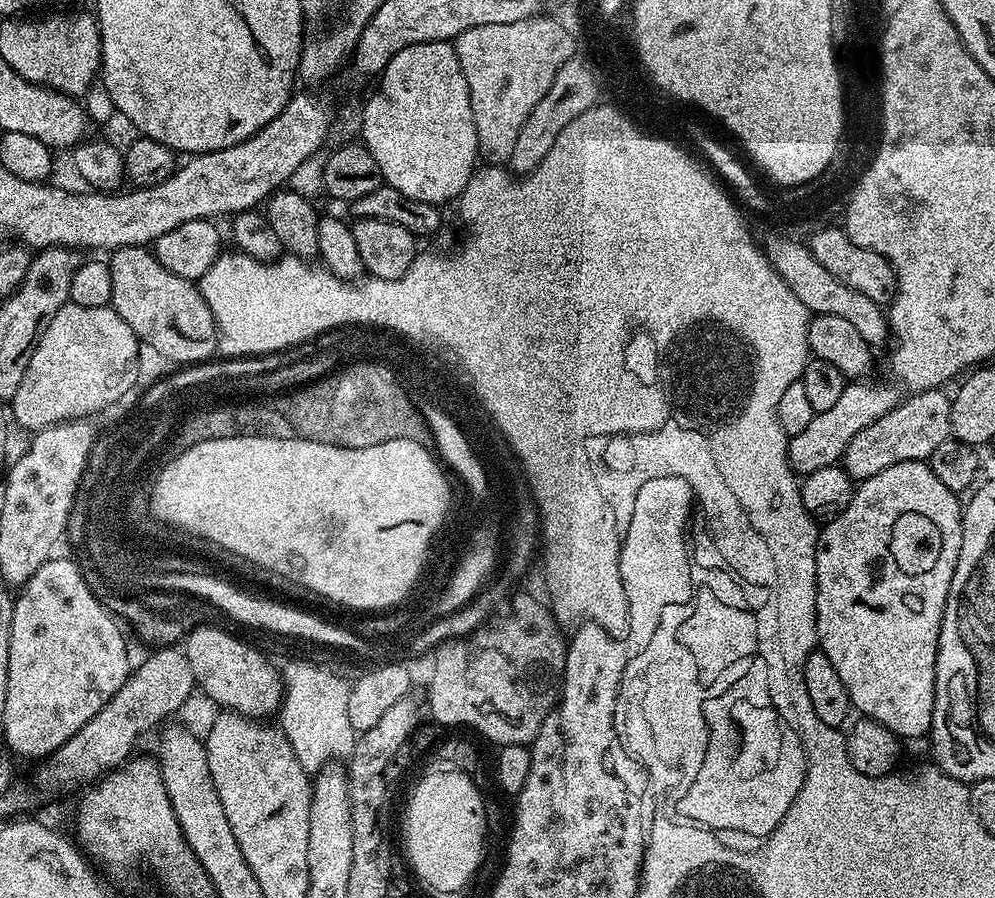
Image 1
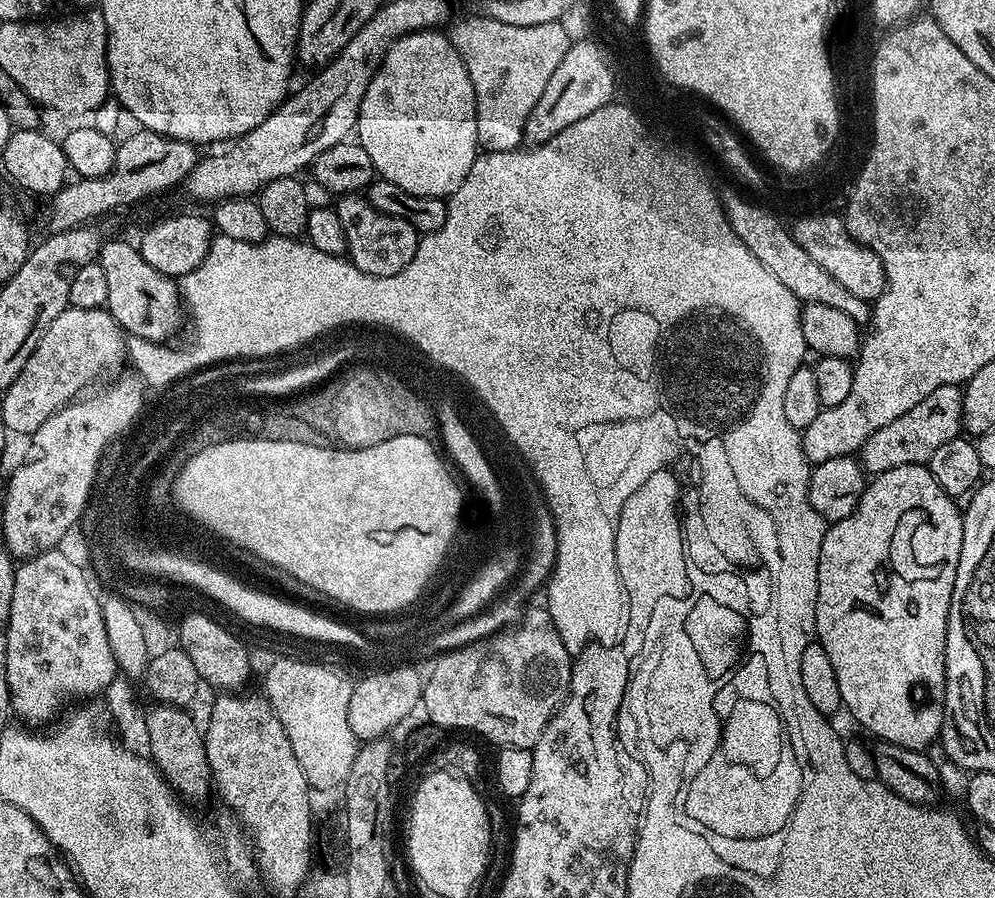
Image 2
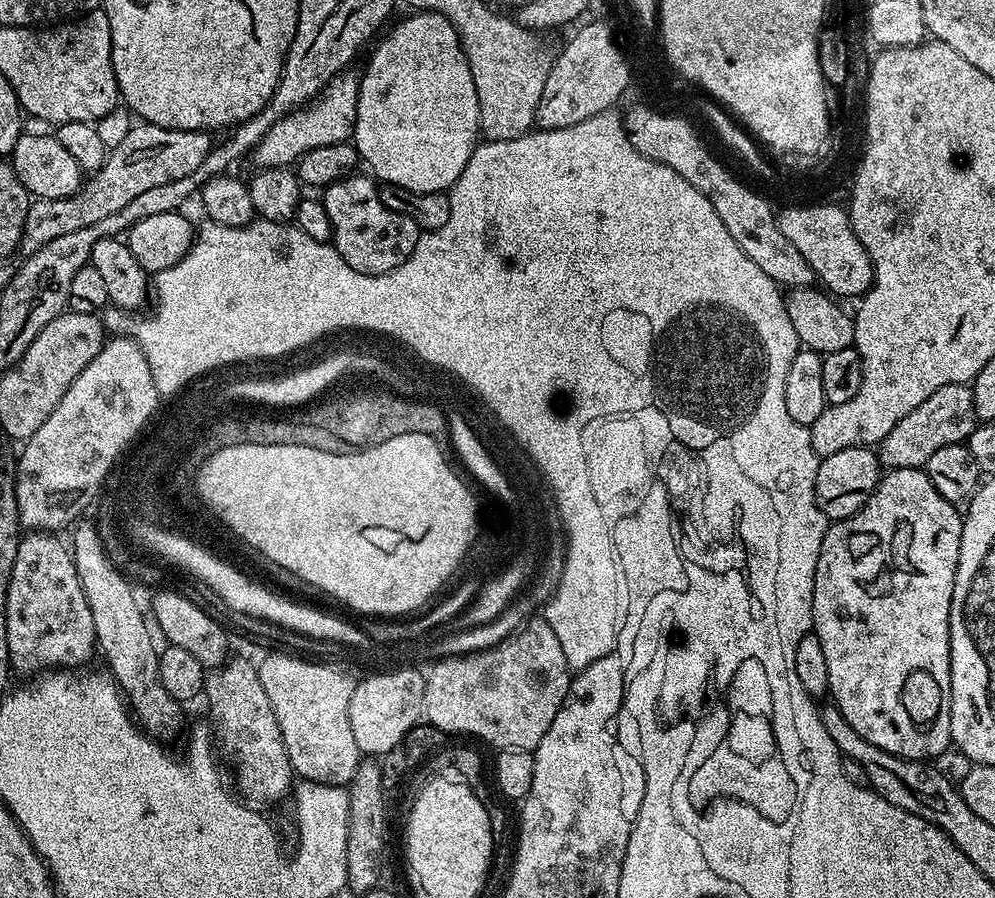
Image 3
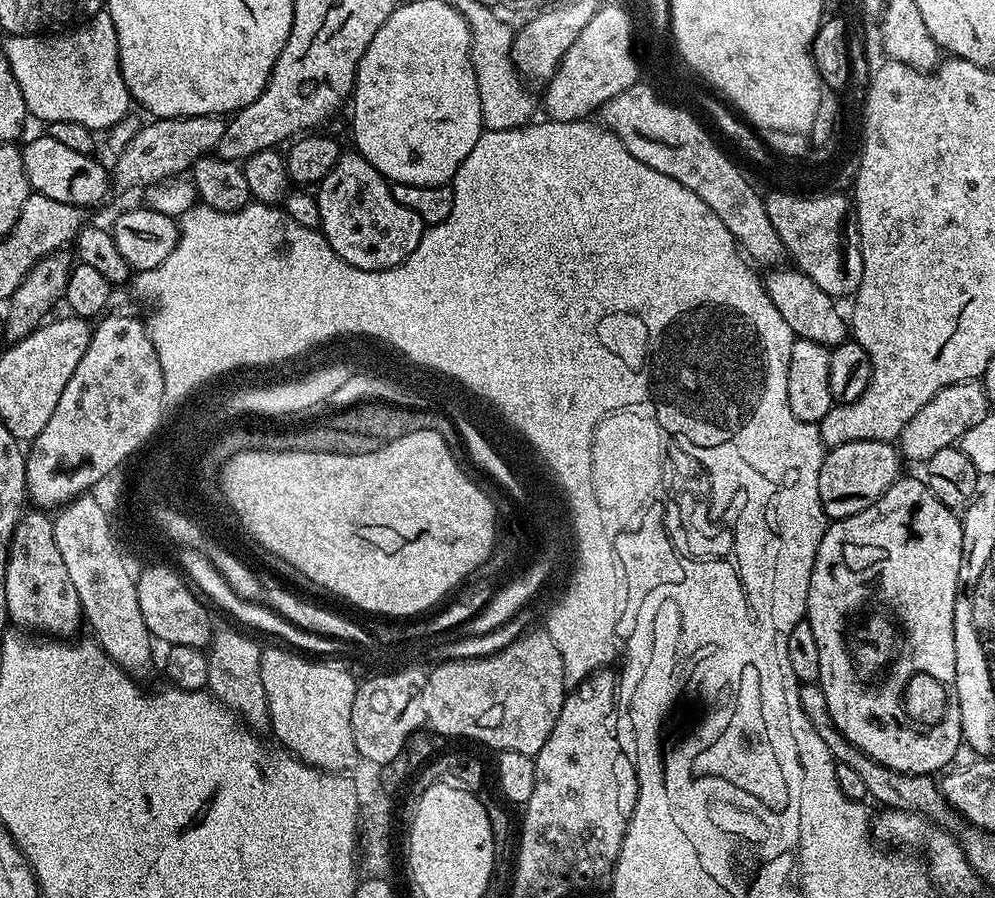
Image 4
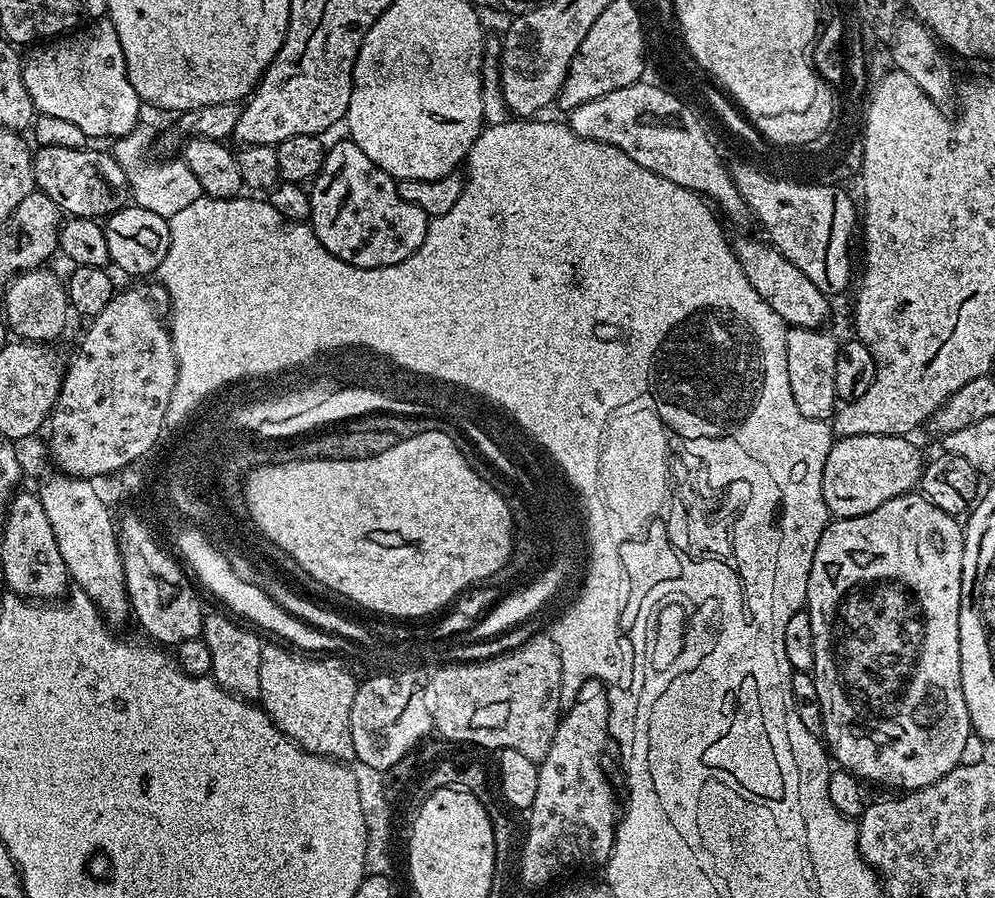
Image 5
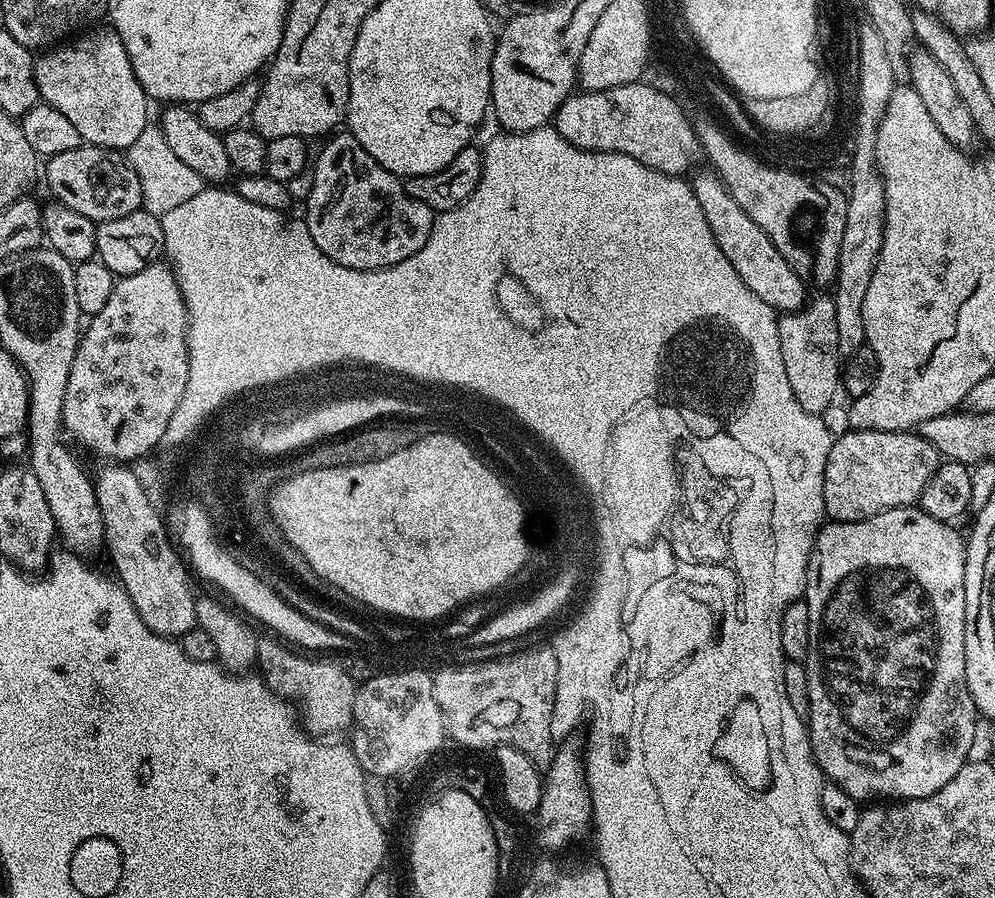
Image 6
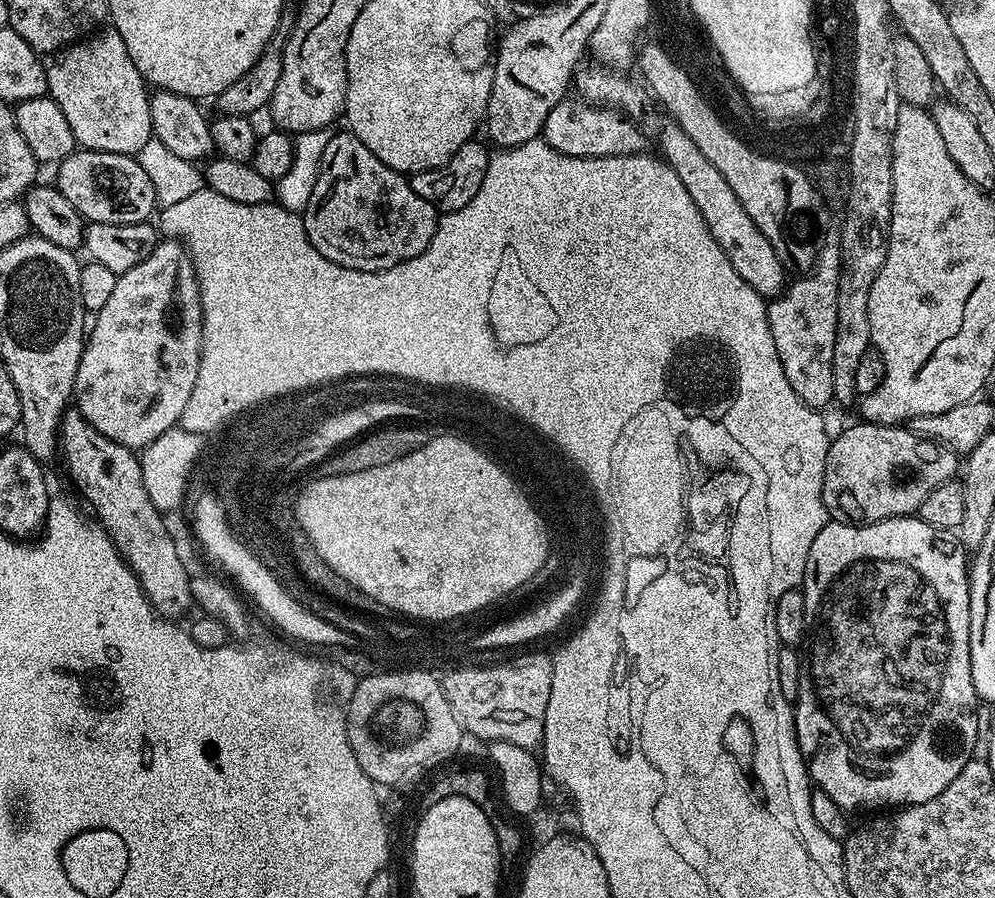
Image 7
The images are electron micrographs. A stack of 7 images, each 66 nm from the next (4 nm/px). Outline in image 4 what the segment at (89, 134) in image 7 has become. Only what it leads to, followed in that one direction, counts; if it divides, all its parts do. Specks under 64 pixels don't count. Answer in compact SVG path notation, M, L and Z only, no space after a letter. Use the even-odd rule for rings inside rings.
M101 10L83 26L59 34L8 34L3 38L2 55L10 62L29 117L37 116L48 124L69 120L93 130L107 130L130 112L128 87L120 73L118 34L108 11Z

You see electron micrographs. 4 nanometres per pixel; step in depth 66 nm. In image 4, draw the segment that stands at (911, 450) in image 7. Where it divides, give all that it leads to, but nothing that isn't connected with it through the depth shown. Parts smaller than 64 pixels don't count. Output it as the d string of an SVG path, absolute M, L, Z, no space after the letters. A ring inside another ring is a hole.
M887 440L846 442L846 446L827 449L822 470L818 470L818 498L829 521L845 520L878 502L892 483L901 479L900 464L897 445Z

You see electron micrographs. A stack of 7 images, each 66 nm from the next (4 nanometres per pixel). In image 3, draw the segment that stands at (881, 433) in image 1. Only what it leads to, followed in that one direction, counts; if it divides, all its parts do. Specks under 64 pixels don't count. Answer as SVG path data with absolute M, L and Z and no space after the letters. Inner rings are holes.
M951 384L942 386L942 390L934 390L922 406L914 406L890 434L886 434L884 440L878 446L880 463L885 469L894 468L918 468L923 469L930 457L942 446L962 444L972 435L977 426L976 411L974 410L974 398L972 389L967 384Z

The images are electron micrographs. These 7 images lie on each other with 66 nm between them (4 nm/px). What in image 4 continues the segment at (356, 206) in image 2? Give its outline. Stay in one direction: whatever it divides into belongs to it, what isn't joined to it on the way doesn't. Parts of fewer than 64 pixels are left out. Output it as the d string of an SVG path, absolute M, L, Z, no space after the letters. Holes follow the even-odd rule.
M355 150L341 155L314 195L320 215L319 231L324 233L338 258L363 272L381 272L401 264L418 246L426 227L414 210L394 198L383 174Z

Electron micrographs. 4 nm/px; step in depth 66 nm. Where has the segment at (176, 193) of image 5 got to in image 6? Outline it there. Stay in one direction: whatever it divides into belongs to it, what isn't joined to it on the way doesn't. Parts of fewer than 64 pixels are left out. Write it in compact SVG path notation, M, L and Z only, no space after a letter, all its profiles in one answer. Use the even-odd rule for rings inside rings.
M150 122L143 128L142 133L126 150L126 159L142 185L141 207L151 216L165 216L179 204L200 194L206 187L206 182L201 175L195 173L190 166L186 165L186 162L176 157L174 150L167 145L165 135L162 134L157 123Z

